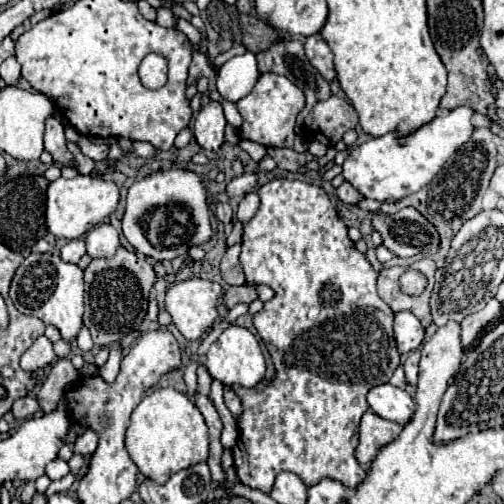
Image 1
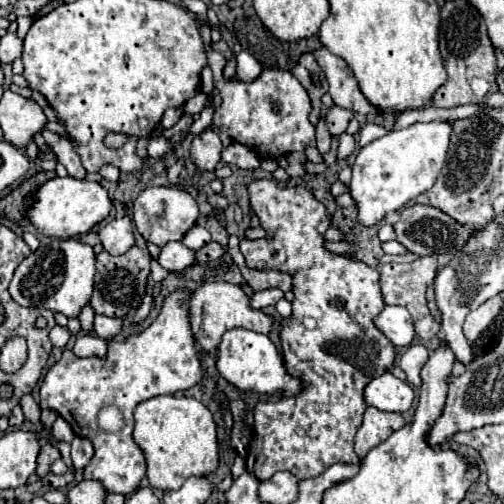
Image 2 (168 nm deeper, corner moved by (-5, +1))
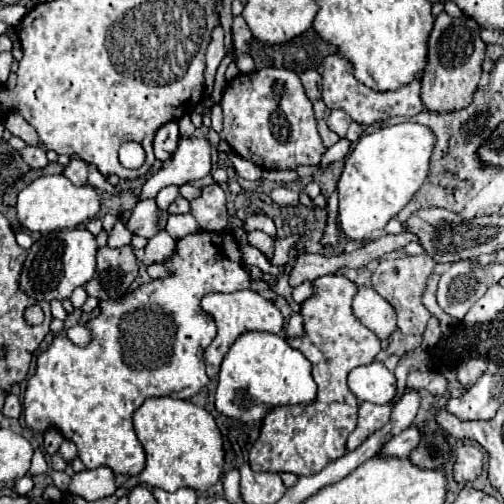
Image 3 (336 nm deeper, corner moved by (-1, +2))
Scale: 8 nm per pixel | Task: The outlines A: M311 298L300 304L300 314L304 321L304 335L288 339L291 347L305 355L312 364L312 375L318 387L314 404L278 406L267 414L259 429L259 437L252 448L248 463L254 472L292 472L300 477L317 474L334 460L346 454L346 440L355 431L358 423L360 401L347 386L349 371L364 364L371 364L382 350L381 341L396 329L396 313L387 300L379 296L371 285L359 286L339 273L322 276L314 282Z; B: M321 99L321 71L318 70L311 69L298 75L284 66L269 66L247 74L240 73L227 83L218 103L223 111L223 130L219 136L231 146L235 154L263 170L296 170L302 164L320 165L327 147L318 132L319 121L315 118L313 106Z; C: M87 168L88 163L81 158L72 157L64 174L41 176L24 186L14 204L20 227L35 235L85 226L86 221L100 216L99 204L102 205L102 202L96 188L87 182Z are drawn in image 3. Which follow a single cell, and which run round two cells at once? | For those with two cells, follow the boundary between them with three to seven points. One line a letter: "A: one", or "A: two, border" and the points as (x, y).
A: two, border (357, 286), (356, 292), (352, 296), (351, 311), (380, 341)
B: two, border (300, 75), (299, 78), (306, 97), (313, 103)
C: two, border (63, 175), (76, 185), (87, 184)

